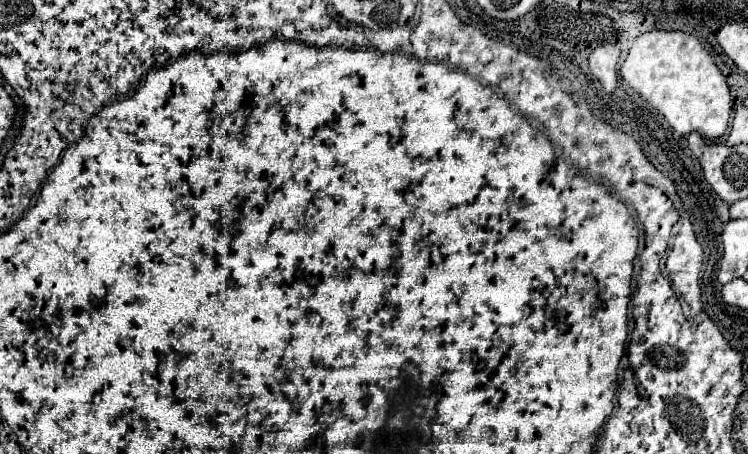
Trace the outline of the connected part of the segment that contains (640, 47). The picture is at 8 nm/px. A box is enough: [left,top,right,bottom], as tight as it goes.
[621,31,731,139]

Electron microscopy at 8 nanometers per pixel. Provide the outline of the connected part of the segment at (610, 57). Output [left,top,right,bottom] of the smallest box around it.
[589,45,621,93]

